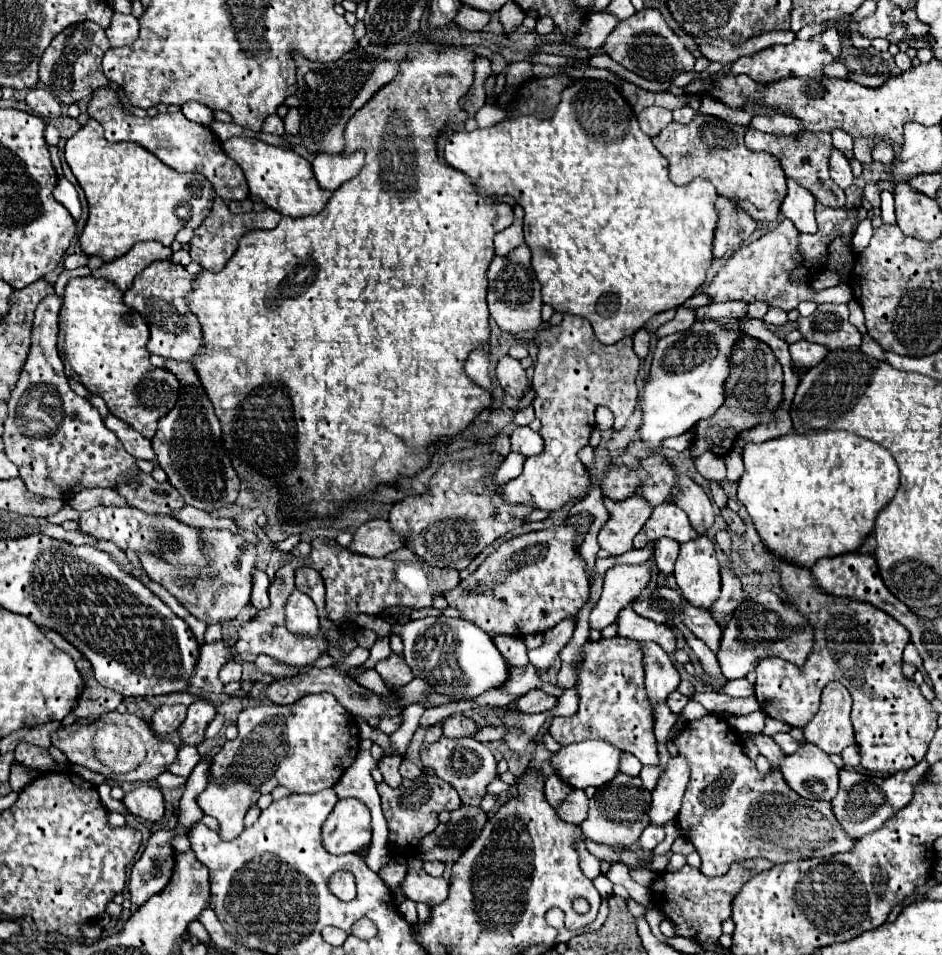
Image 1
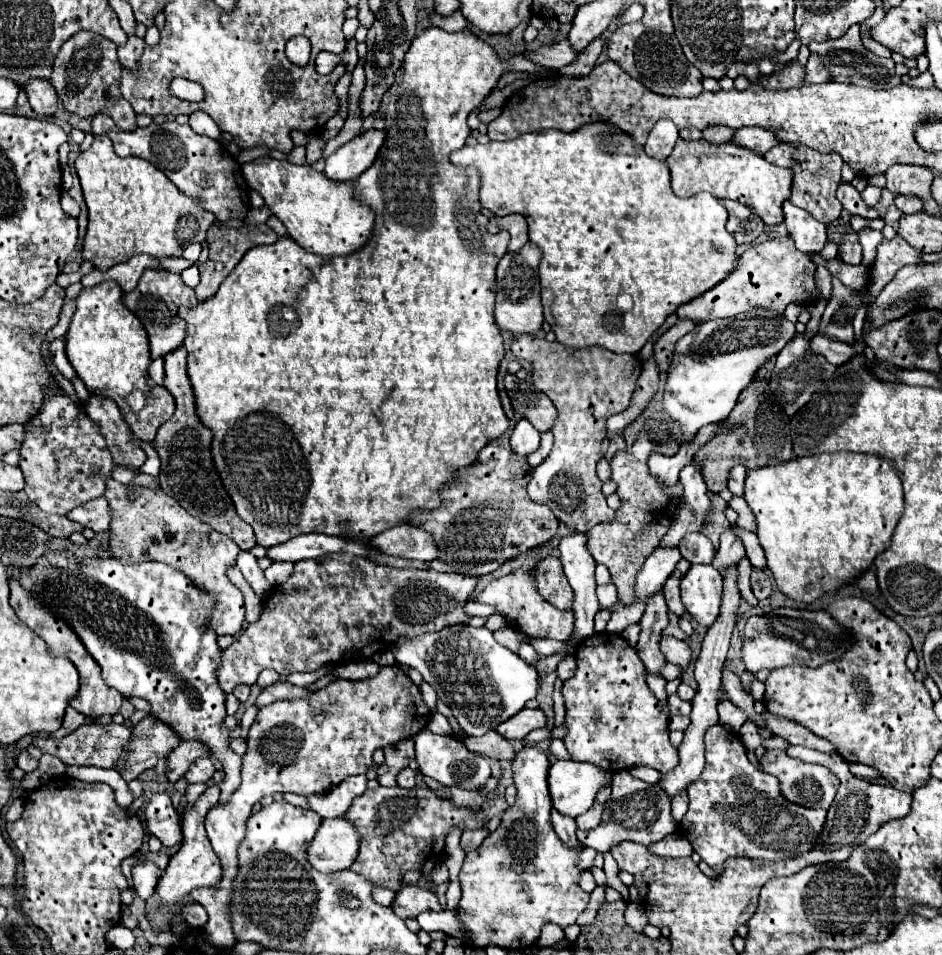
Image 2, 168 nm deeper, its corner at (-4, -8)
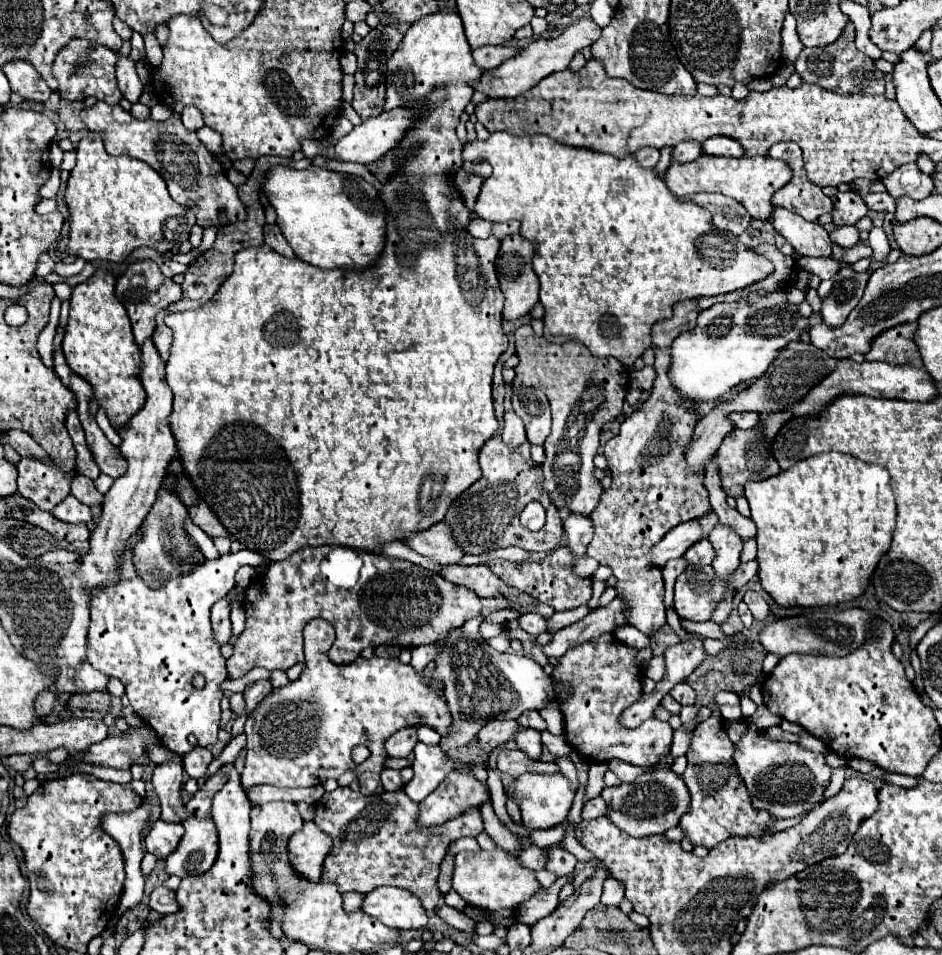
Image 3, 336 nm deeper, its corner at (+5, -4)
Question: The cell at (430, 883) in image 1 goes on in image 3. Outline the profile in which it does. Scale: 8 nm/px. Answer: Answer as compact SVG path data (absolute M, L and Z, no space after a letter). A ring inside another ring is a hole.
M380 886L368 892L364 896L362 910L368 912L368 916L374 916L382 924L386 924L388 928L398 930L424 928L428 922L426 910L422 908L420 900L408 890L392 886Z

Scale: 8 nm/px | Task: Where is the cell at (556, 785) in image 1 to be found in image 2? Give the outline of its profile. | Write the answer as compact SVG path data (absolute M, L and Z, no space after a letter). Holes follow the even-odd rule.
M551 810L551 822L553 822L555 832L559 834L559 838L561 838L565 844L569 844L569 846L577 846L577 844L575 844L575 842L579 842L577 836L575 836L577 826L575 826L575 820L573 820L571 816L563 816L561 812Z

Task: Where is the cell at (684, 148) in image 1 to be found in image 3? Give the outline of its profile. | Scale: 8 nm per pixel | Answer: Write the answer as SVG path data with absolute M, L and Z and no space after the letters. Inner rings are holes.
M700 156L694 162L678 164L672 162L664 184L670 188L672 194L684 198L696 192L718 192L728 198L738 200L752 218L768 220L772 216L770 198L776 190L788 184L792 178L792 170L786 162L774 160L770 156L754 156L754 158L722 158L722 156Z

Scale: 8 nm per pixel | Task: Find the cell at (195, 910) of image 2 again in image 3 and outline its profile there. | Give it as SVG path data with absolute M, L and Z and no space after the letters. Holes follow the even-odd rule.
M158 886L152 894L150 894L150 908L156 910L158 914L174 914L178 912L178 904L176 904L176 894L166 890L164 886Z

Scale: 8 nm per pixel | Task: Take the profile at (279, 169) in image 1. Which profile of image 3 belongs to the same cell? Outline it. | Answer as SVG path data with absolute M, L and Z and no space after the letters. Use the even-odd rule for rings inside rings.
M276 166L266 174L264 192L278 214L276 224L300 260L306 260L322 270L370 268L370 264L376 264L378 252L386 242L386 208L382 208L382 200L376 204L376 188L364 178L324 170L318 166L310 166L306 170Z

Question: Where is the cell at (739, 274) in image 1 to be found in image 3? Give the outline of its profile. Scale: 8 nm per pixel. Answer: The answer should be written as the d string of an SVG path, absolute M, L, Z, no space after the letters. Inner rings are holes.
M760 244L754 250L774 264L774 272L766 280L724 296L678 302L670 320L654 324L654 388L648 400L622 422L620 432L604 446L604 456L608 460L608 468L612 470L612 486L602 492L598 508L594 508L594 512L590 514L596 532L586 552L600 564L606 564L614 570L614 576L618 580L618 596L630 606L630 610L626 612L628 622L646 636L656 634L666 624L662 568L650 564L650 548L658 544L658 540L662 540L662 536L670 532L670 528L674 528L676 524L702 518L712 510L708 502L708 492L704 488L704 470L696 470L686 464L686 448L698 422L698 408L694 406L694 400L678 396L678 390L670 384L670 344L682 332L694 328L698 314L716 302L734 302L748 296L752 290L772 292L786 288L790 274L796 268L794 258L784 256L774 244Z

